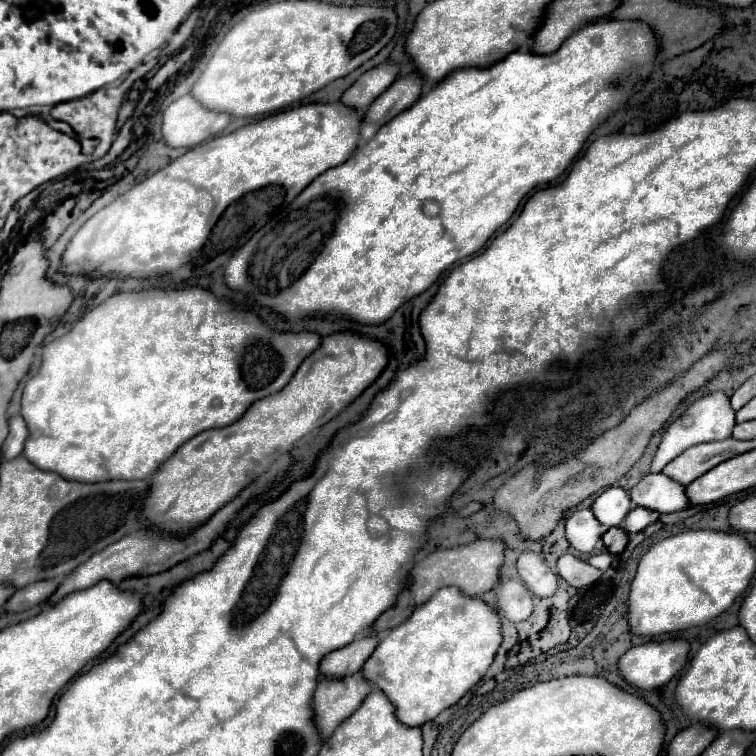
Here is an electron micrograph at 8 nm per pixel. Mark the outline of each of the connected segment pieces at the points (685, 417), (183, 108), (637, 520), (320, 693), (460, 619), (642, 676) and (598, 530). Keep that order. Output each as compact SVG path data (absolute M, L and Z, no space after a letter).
M713 392L699 400L695 400L675 422L669 424L669 428L663 434L663 440L659 444L659 450L655 454L655 460L651 464L651 472L661 472L671 460L675 460L681 452L687 448L699 444L699 442L713 442L713 440L725 440L733 434L735 428L735 410L731 406L731 398L725 392Z
M187 94L163 112L163 136L171 148L191 148L219 134L229 120L229 114L209 110Z
M637 506L637 508L633 508L633 510L629 512L629 516L625 518L625 532L629 532L629 534L641 532L645 526L653 524L657 518L659 518L659 514L657 514L655 510Z
M359 672L335 682L321 680L313 696L315 724L317 732L321 732L321 740L327 740L335 732L335 728L363 704L369 692L371 686L367 684L365 690L365 682Z
M441 588L429 602L379 640L363 664L363 678L381 690L397 708L395 716L409 728L439 716L475 686L493 662L501 644L499 616L477 596L467 598L457 588Z
M685 638L653 640L653 642L639 644L639 646L633 646L631 650L627 650L619 660L619 670L629 684L635 684L641 690L661 688L683 670L687 656L689 656L689 642Z
M591 508L577 510L567 520L567 540L581 554L591 554L597 540L603 536L601 522L595 518Z

